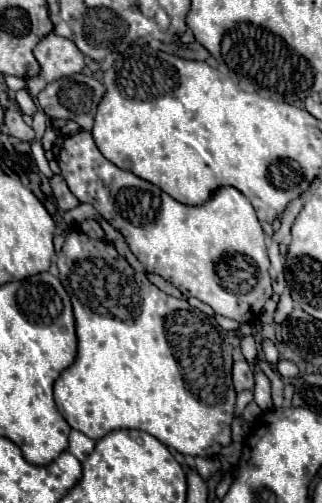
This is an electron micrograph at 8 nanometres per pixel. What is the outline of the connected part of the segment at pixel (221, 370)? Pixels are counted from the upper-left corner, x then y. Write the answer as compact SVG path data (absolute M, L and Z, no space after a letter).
M69 230L65 234L57 266L59 280L73 302L79 338L77 360L57 378L53 386L55 404L69 426L91 440L99 440L121 428L143 430L185 456L209 458L217 456L223 446L229 446L237 398L231 380L233 346L221 338L217 328L213 328L215 320L201 310L191 308L185 300L161 292L147 280L145 274L135 272L113 244L93 240L81 230Z

